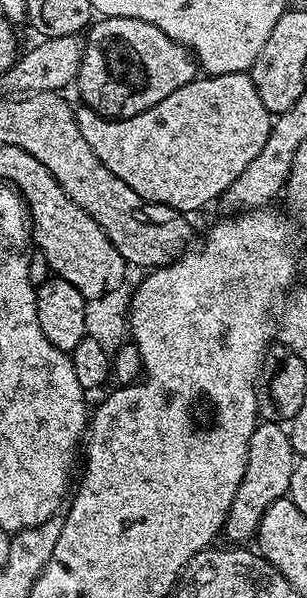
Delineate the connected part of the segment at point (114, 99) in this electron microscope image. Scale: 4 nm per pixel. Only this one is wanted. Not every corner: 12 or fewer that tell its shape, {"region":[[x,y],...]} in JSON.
{"region":[[161,27],[86,30],[79,101],[102,117],[157,107],[197,76]]}

